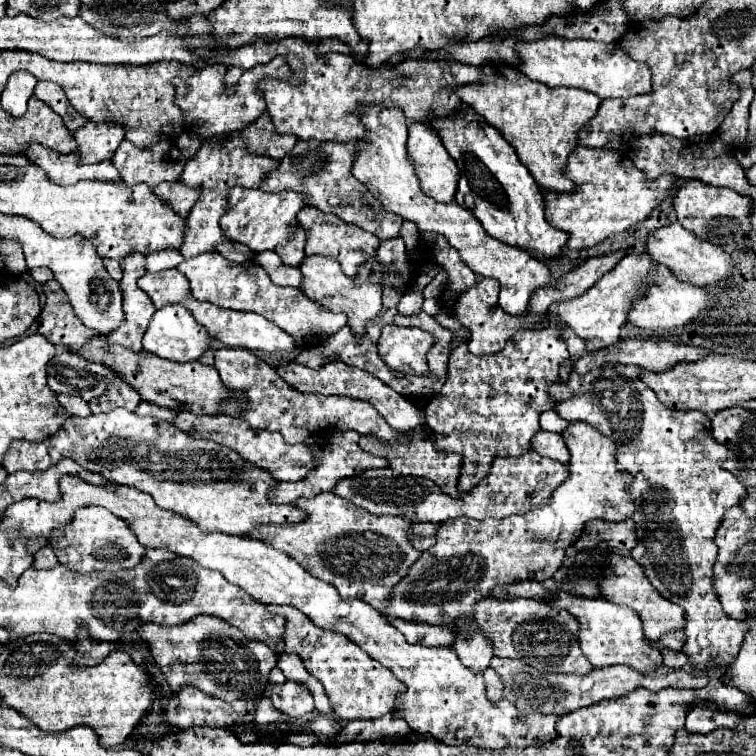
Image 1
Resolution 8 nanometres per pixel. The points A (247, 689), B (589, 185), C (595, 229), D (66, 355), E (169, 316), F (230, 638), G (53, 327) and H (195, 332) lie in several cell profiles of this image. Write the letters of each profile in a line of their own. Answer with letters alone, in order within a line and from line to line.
A F
B C
D
E H
G

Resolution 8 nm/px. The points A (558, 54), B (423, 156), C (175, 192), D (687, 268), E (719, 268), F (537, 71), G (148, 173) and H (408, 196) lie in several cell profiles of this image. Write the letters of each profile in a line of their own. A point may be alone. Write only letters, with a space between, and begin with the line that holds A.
A F
B
C
D E
G
H

